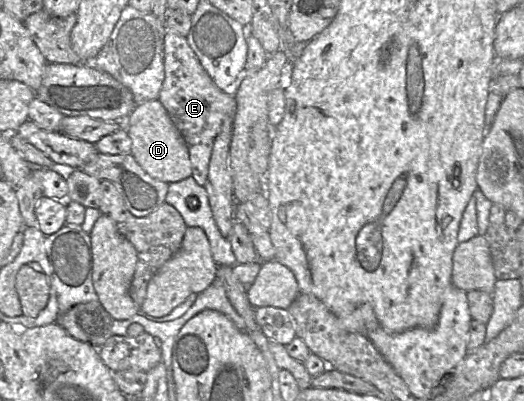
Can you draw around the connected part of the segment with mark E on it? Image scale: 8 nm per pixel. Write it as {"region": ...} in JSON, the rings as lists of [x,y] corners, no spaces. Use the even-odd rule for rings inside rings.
{"region":[[[166,28],[163,49],[165,78],[158,99],[185,140],[192,164],[192,176],[199,185],[204,186],[208,179],[214,140],[224,120],[235,117],[236,98],[216,86],[185,36]]]}

